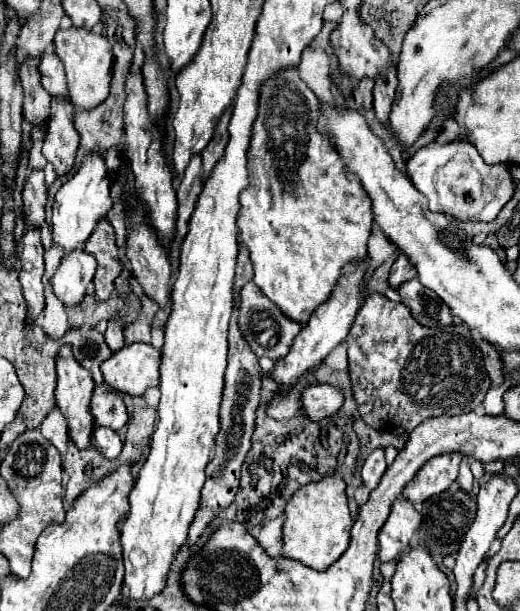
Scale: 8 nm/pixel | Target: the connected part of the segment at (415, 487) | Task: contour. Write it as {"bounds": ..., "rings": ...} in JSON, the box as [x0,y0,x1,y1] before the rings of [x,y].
{"bounds":[402,454,462,504],"rings":[[[442,454],[438,458],[430,458],[422,470],[404,486],[402,496],[412,504],[422,504],[434,494],[444,492],[458,476],[462,454]]]}

